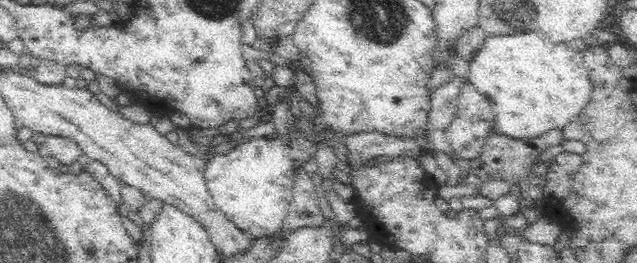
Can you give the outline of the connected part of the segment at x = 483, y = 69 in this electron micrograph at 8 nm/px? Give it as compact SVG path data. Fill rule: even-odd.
M519 32L519 34L488 34L482 38L481 44L474 50L470 57L466 60L466 82L469 83L479 94L482 94L487 98L493 111L492 124L497 129L501 136L512 138L513 140L525 140L529 138L535 138L536 136L545 134L551 129L563 129L566 124L569 124L575 117L579 116L579 113L589 104L590 96L592 93L592 82L590 81L590 70L586 64L583 64L585 60L584 54L579 54L577 48L573 46L559 46L559 44L551 44L549 38L541 32Z

